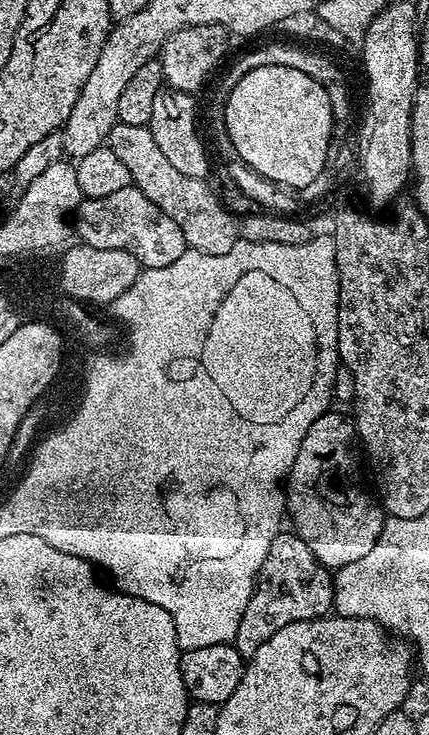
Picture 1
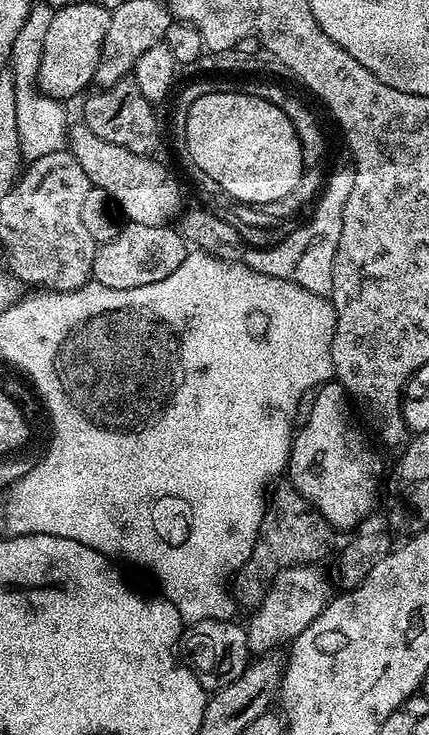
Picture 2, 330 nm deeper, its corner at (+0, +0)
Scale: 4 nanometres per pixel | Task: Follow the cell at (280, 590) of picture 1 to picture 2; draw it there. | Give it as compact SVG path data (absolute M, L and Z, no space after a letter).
M277 483L271 489L254 550L231 581L230 591L237 609L255 610L266 598L272 580L280 571L296 565L319 565L320 559L332 548L332 525L326 522L324 515L313 504L298 494L294 485L283 483Z

